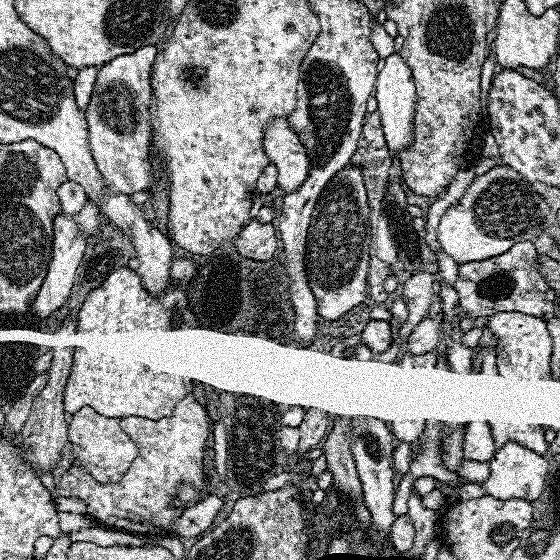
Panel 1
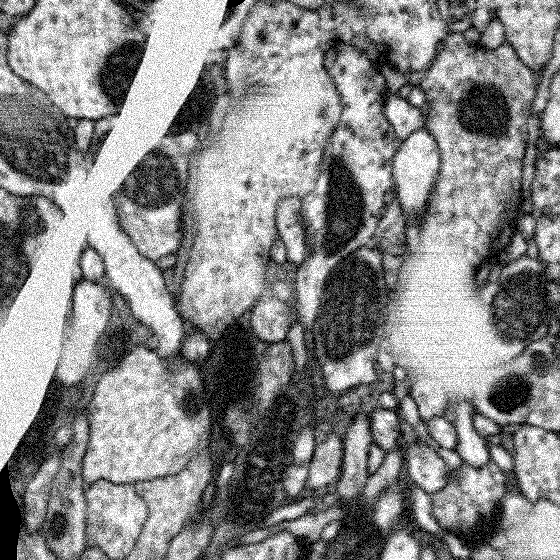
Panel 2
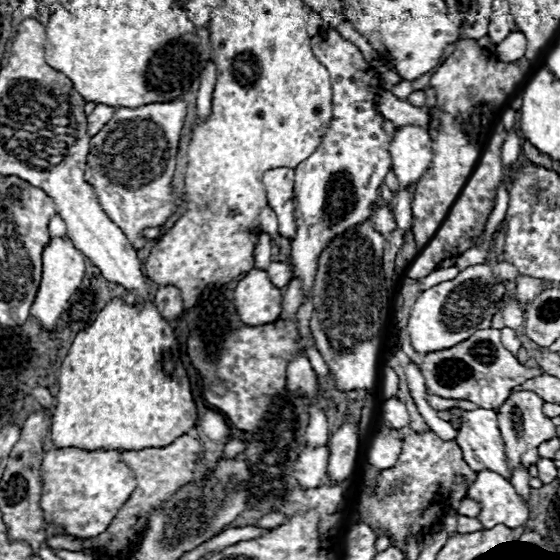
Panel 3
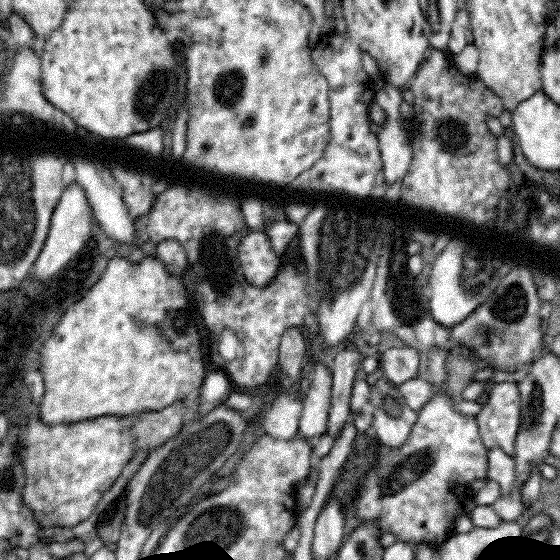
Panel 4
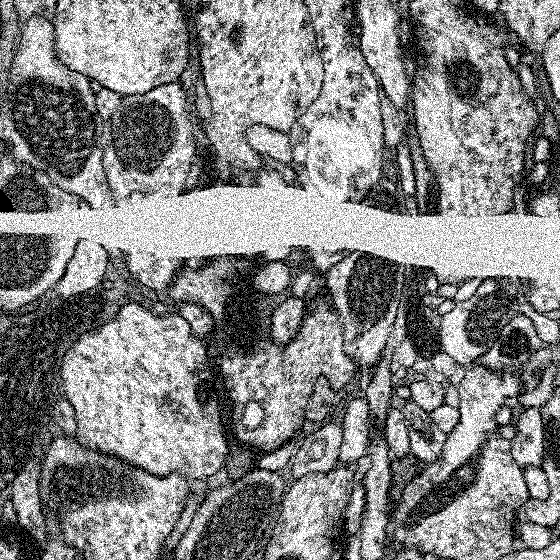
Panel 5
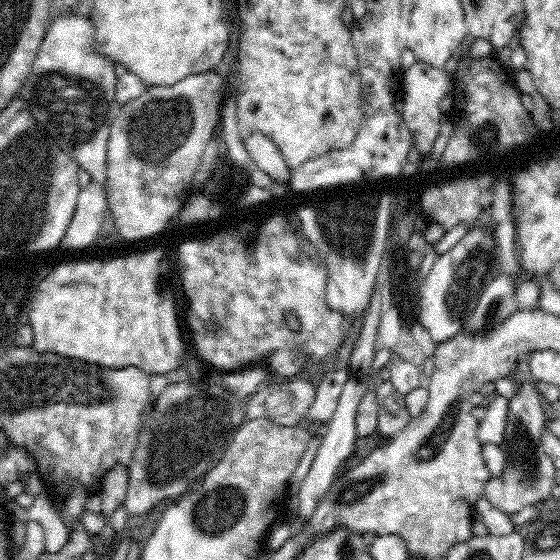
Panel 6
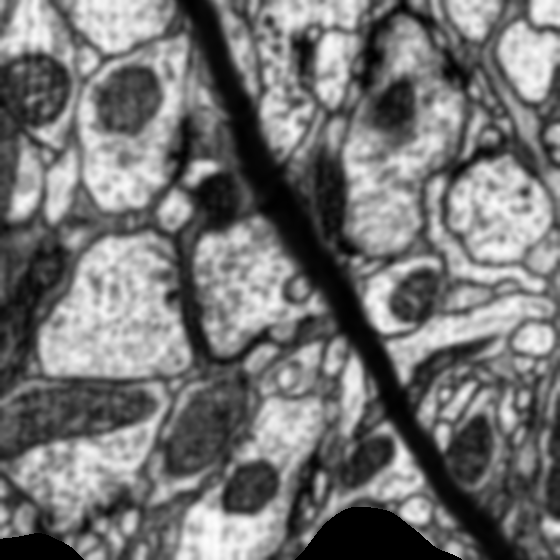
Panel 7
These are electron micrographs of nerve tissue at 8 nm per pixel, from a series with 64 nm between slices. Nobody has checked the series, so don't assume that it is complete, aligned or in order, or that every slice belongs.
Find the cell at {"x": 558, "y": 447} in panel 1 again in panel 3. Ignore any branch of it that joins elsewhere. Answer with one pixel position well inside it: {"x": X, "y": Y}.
{"x": 546, "y": 467}

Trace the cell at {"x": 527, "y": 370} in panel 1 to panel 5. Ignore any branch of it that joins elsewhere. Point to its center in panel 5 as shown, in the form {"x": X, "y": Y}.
{"x": 528, "y": 449}

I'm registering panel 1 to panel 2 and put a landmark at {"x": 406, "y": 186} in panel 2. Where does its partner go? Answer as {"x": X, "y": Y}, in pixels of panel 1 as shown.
{"x": 386, "y": 101}

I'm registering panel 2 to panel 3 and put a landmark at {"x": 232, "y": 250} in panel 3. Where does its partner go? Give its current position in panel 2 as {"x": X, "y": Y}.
{"x": 248, "y": 271}

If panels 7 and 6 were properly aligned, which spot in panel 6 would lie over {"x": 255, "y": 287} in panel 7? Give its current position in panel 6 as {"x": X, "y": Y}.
{"x": 243, "y": 298}

